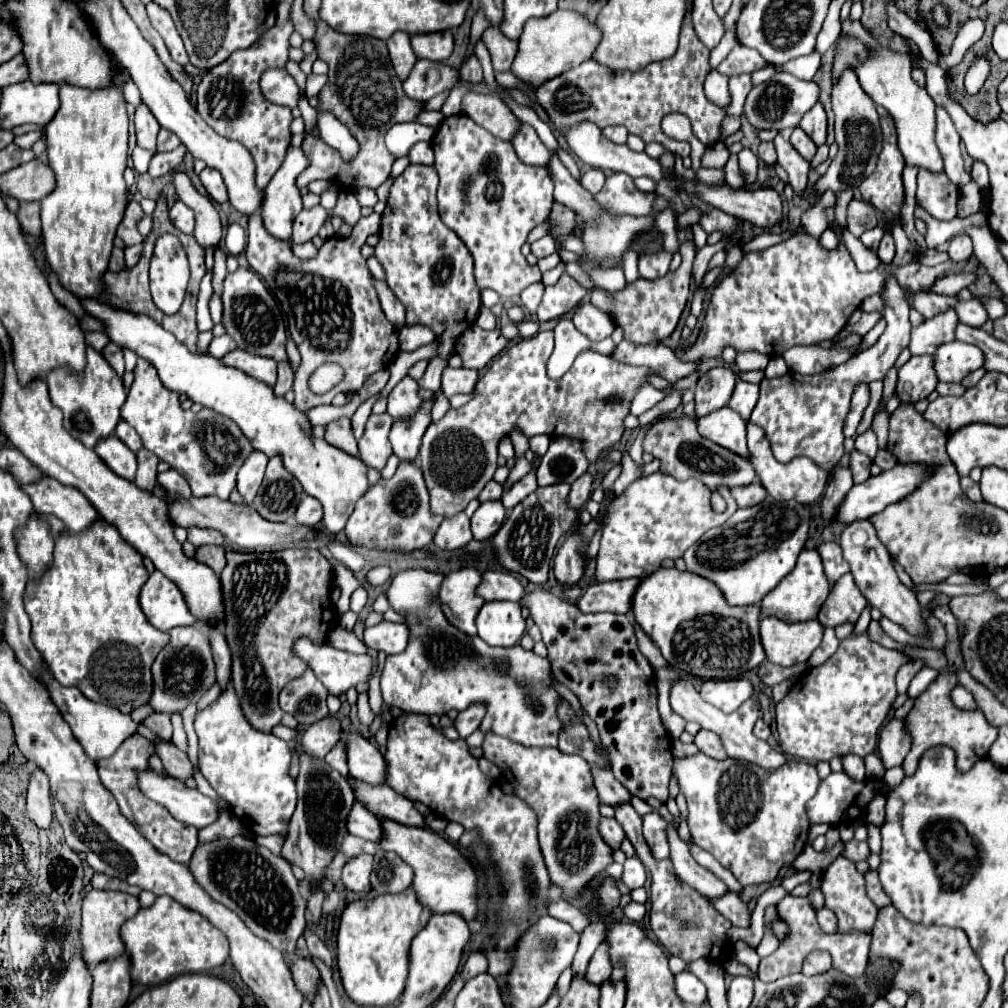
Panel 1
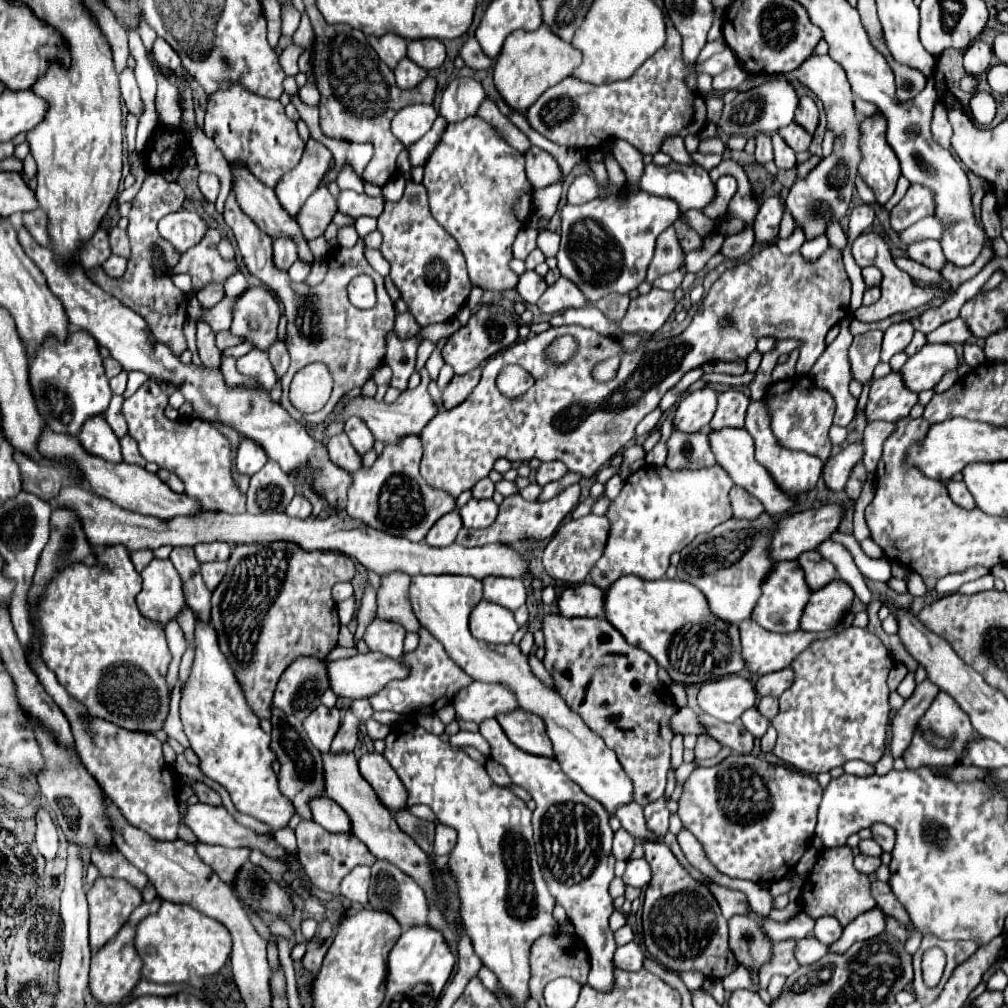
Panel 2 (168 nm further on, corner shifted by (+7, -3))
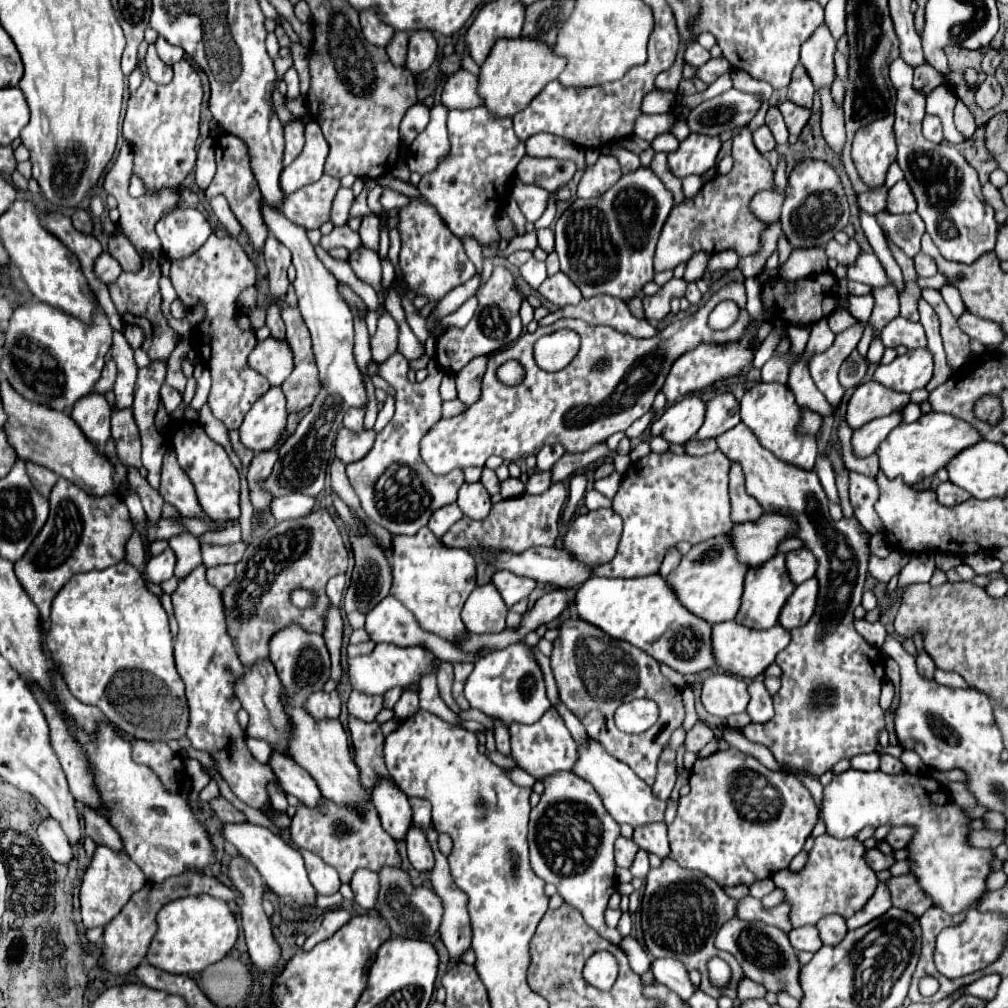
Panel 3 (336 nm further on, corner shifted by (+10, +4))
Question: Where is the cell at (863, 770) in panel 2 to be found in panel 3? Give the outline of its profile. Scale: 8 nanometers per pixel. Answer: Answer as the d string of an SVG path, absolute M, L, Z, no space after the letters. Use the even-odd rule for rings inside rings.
M867 753L867 755L857 755L851 759L853 769L861 769L861 771L877 771L879 769L879 755L877 753Z

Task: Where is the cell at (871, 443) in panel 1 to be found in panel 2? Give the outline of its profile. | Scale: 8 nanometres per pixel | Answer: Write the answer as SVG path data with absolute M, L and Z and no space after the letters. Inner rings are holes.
M870 330L854 338L848 356L852 376L860 384L868 384L874 380L874 366L880 362L880 344L882 344L882 330Z

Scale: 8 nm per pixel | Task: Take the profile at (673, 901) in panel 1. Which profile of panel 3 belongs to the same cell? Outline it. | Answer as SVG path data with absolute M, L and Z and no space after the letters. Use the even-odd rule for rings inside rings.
M667 857L663 859L659 869L651 869L647 875L647 885L643 893L643 903L641 903L641 923L643 923L643 933L645 933L645 945L653 957L673 957L685 963L687 971L697 969L701 973L701 985L699 989L715 999L719 997L729 997L737 999L737 987L739 981L745 977L739 963L731 953L715 949L715 933L721 929L721 925L729 919L735 917L737 901L727 897L723 887L719 887L711 877L699 873L699 879L685 879L687 871L677 865L675 859ZM719 955L731 965L733 979L727 989L715 989L709 983L707 977L707 961L711 957Z

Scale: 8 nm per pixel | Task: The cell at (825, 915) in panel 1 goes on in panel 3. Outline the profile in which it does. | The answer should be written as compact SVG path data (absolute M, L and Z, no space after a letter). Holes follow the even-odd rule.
M827 915L817 923L819 935L823 945L839 945L839 941L843 941L843 937L847 935L847 925L845 919L839 915Z

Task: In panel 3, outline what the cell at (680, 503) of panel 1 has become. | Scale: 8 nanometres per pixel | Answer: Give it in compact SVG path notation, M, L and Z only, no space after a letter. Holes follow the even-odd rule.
M649 453L647 457L635 461L625 471L623 483L619 493L613 499L615 513L623 519L623 537L617 549L617 555L595 569L595 575L599 577L645 577L659 571L661 561L671 545L677 545L681 541L699 543L707 541L707 537L717 537L731 529L729 519L729 493L727 493L727 473L729 473L731 461L721 453L709 453L703 457L691 457L691 455L675 455L675 453Z

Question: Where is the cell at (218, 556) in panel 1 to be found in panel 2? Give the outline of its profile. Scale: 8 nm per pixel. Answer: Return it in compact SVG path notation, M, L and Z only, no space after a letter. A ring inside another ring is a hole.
M206 562L200 566L208 590L214 590L226 572L226 562Z

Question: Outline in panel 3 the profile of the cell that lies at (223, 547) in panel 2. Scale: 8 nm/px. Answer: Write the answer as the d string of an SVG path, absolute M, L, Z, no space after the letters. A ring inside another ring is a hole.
M235 543L235 545L203 545L203 565L205 567L215 567L215 565L227 565L227 563L239 563L245 555L245 543Z

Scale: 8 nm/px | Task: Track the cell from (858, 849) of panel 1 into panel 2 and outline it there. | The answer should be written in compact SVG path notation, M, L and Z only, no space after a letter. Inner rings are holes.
M858 854L854 858L854 868L862 874L870 874L874 872L876 868L880 866L880 858L874 858L874 856L864 856L864 854Z

